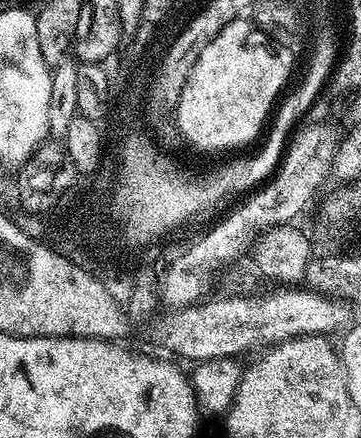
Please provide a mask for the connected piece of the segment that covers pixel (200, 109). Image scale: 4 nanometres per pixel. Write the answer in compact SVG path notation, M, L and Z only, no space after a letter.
M235 23L205 51L204 58L201 58L197 68L187 77L176 111L177 134L197 151L233 153L237 151L236 147L247 146L257 134L262 134L279 96L286 90L281 81L285 78L285 71L288 71L288 64L289 59L284 56L274 57L259 37L251 35L250 29L244 23Z

